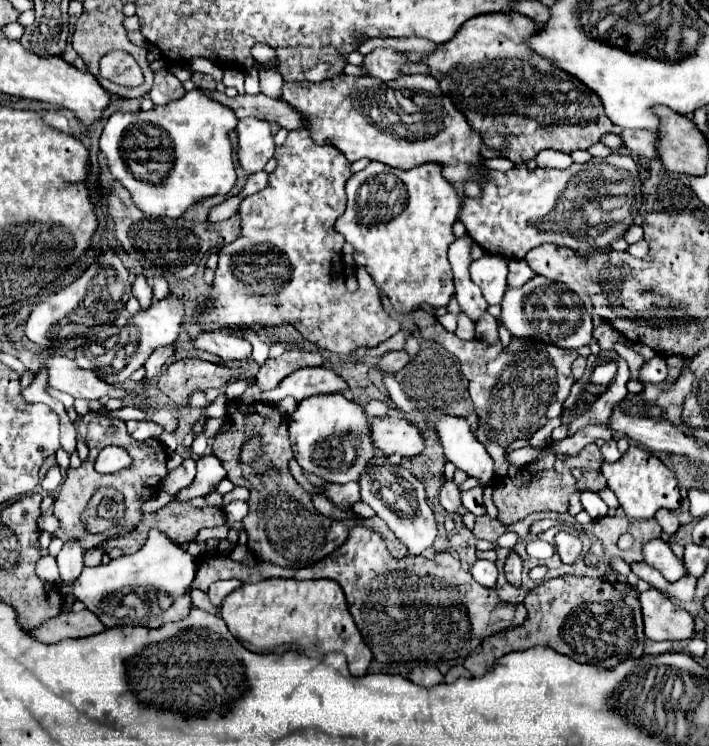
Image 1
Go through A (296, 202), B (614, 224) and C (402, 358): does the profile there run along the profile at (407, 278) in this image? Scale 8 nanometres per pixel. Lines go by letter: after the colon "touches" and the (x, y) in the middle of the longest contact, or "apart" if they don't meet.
A: touches (344, 211)
B: touches (460, 209)
C: apart

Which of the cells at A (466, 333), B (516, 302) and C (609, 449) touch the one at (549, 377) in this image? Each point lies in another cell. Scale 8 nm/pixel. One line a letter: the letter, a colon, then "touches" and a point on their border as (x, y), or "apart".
A: touches (462, 339)
B: touches (544, 343)
C: apart

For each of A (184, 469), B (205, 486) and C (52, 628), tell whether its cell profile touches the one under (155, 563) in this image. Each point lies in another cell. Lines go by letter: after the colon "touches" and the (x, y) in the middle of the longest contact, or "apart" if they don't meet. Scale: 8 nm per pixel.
A: apart
B: apart
C: touches (97, 617)

